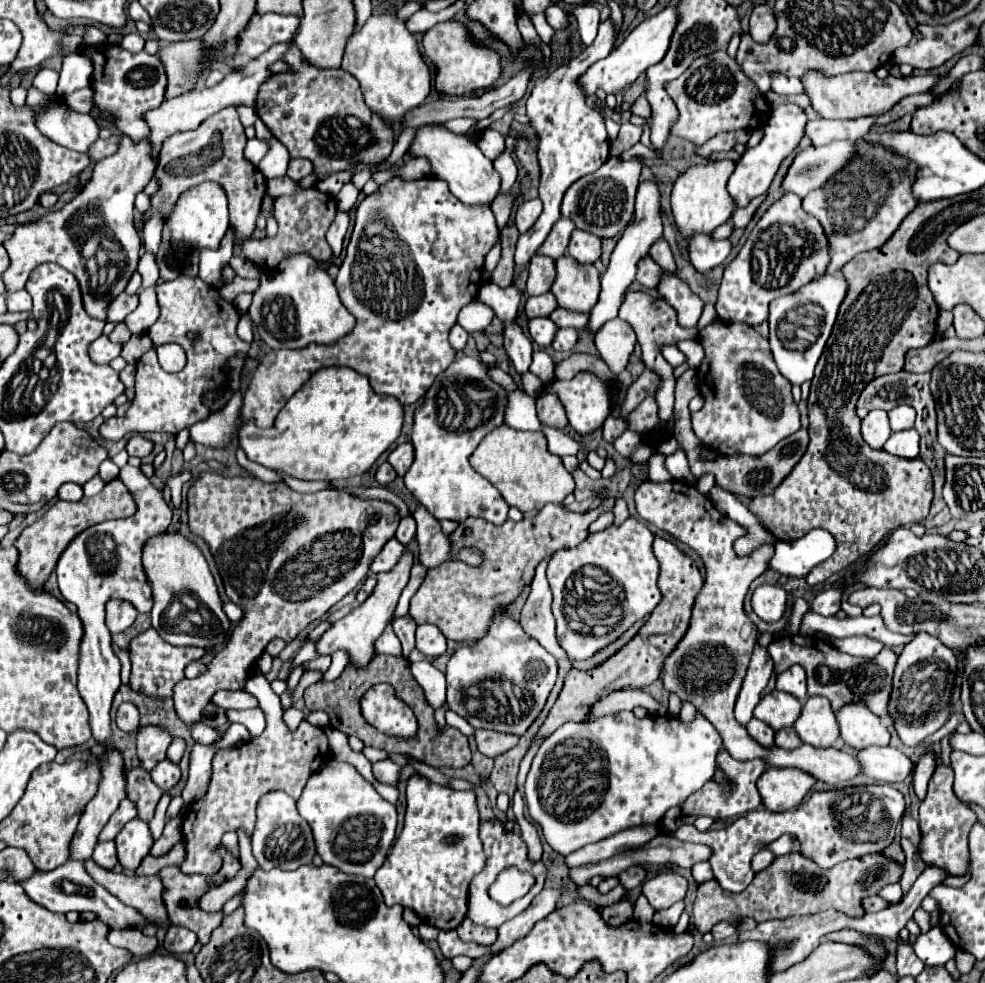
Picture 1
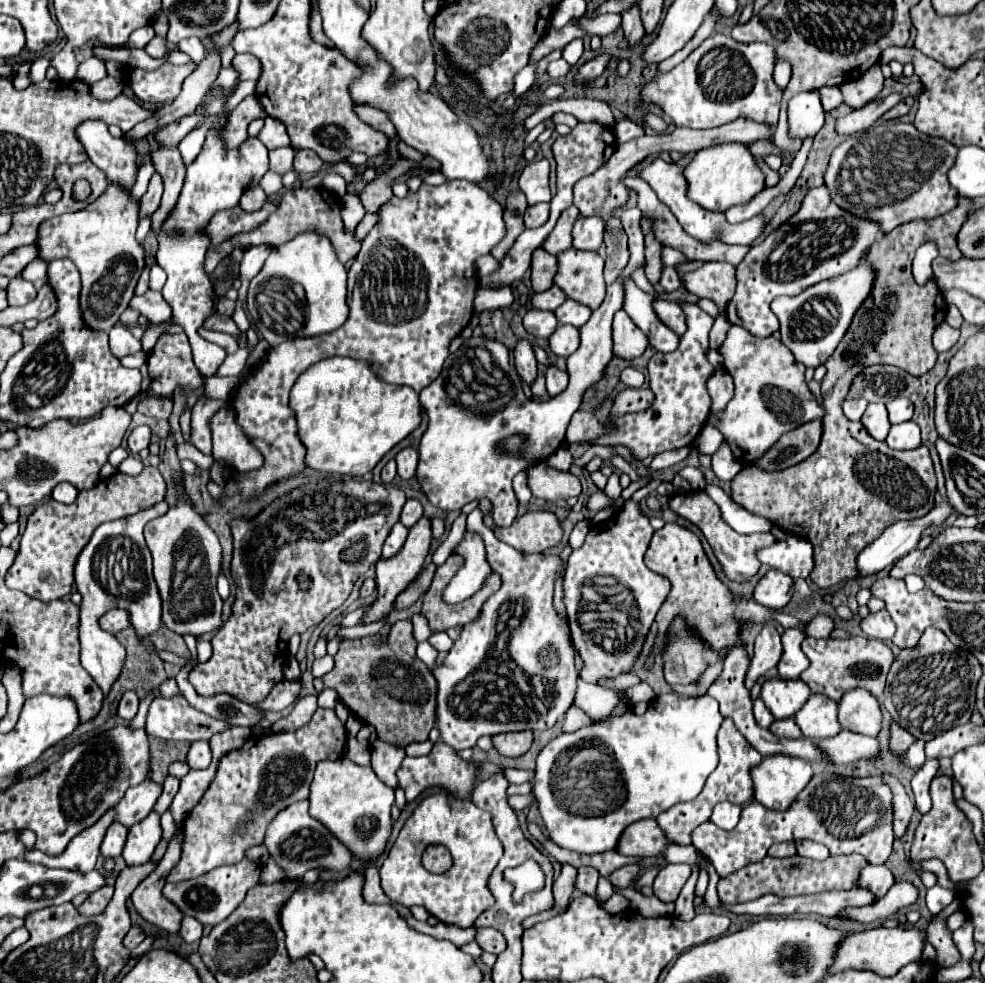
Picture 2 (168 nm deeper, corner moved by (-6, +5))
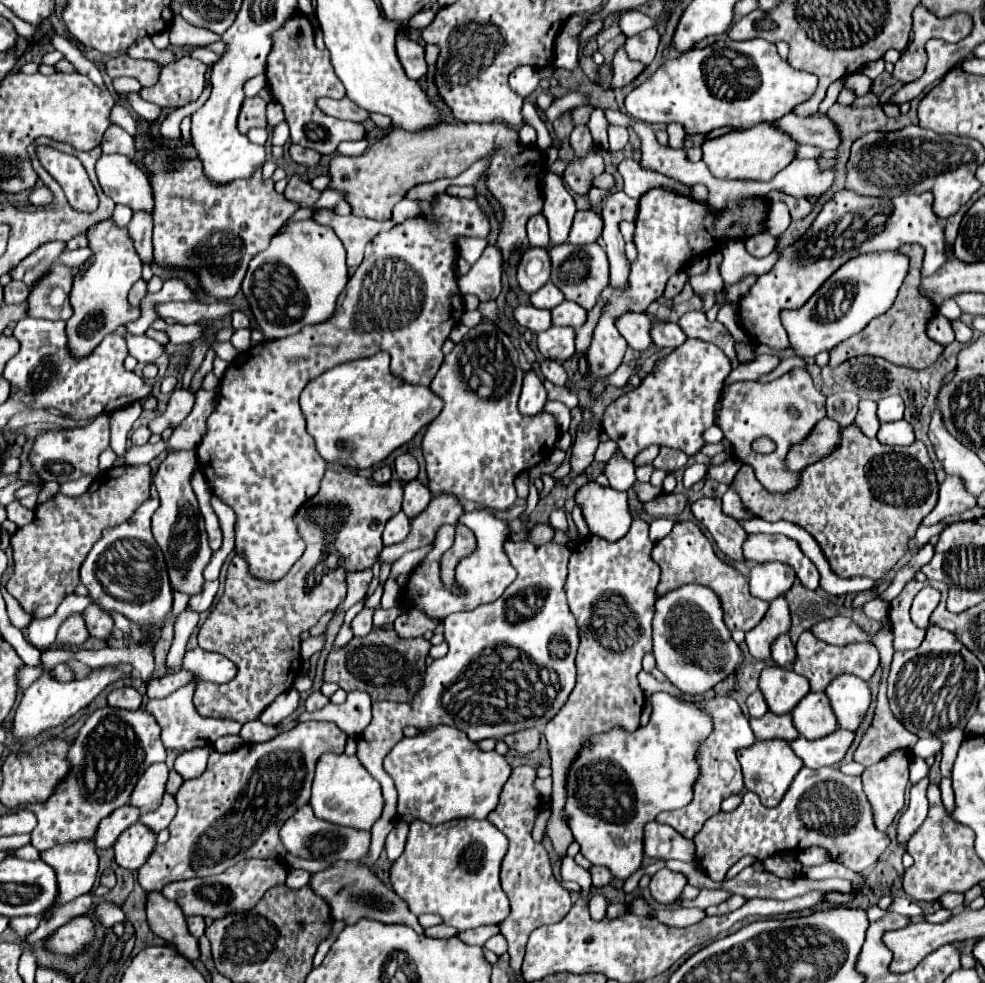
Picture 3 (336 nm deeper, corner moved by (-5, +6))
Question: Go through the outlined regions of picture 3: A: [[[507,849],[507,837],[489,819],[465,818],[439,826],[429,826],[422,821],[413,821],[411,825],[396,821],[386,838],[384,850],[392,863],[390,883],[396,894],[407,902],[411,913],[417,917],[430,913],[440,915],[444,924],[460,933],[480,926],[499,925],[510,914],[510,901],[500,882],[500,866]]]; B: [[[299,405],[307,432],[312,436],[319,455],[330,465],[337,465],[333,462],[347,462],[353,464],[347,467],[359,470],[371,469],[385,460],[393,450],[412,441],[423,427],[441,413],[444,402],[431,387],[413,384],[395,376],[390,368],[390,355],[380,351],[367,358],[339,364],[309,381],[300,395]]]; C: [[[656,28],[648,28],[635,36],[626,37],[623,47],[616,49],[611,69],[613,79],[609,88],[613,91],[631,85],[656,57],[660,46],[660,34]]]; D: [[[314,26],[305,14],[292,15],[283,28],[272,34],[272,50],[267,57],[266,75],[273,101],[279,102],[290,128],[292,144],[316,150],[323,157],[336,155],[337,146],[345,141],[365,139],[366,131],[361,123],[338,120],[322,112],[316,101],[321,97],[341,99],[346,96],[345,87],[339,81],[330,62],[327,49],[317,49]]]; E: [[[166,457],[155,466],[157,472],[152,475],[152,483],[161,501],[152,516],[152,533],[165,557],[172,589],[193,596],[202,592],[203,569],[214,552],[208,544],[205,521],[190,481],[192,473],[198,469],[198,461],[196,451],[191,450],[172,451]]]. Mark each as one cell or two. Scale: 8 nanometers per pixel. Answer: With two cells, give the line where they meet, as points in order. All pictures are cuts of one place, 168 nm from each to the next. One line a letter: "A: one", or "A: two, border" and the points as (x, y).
A: two, border (410, 825), (400, 855), (395, 861), (391, 862)
B: one
C: two, border (623, 46), (626, 54), (643, 67)
D: one
E: one

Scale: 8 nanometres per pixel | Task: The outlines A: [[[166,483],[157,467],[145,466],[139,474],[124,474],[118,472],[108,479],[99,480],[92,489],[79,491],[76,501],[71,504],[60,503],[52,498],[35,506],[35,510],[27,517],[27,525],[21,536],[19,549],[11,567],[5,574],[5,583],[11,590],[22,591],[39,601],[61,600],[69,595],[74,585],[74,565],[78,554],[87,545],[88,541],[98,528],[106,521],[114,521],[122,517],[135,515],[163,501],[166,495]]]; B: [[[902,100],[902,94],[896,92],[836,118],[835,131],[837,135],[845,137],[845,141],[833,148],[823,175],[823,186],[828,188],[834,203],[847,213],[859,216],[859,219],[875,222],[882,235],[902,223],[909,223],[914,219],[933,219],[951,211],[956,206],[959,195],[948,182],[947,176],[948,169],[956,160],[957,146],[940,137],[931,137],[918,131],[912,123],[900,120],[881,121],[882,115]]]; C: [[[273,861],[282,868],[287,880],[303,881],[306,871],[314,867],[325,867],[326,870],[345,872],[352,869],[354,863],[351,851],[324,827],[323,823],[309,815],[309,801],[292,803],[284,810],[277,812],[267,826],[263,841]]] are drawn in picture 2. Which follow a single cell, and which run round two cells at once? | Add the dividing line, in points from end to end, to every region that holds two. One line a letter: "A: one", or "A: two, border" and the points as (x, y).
A: one
B: two, border (880, 121), (862, 130), (845, 138)
C: one

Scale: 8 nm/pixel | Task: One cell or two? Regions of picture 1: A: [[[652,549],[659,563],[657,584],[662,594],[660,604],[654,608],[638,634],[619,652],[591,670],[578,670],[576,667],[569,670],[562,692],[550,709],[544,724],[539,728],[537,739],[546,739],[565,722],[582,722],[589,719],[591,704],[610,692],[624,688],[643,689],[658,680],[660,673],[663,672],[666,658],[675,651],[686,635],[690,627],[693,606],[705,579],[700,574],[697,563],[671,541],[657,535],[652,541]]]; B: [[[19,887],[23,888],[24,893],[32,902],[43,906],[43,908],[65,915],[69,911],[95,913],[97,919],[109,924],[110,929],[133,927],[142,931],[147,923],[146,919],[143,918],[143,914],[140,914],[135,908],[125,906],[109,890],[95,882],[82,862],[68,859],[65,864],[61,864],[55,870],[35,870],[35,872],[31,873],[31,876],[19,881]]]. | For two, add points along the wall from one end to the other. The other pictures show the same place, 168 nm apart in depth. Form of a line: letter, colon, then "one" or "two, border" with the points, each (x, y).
A: one
B: one

